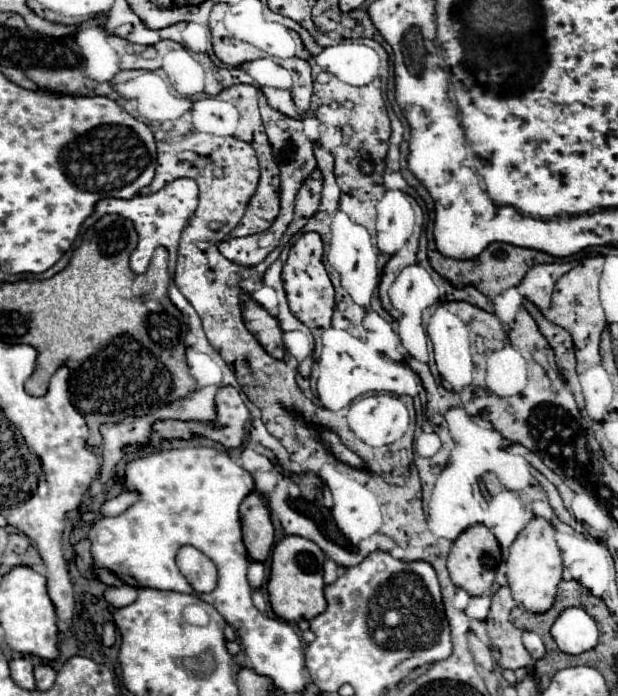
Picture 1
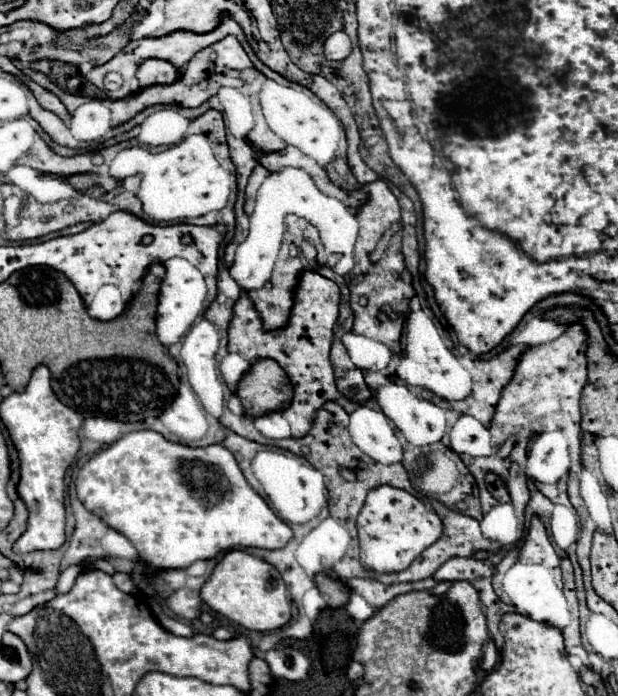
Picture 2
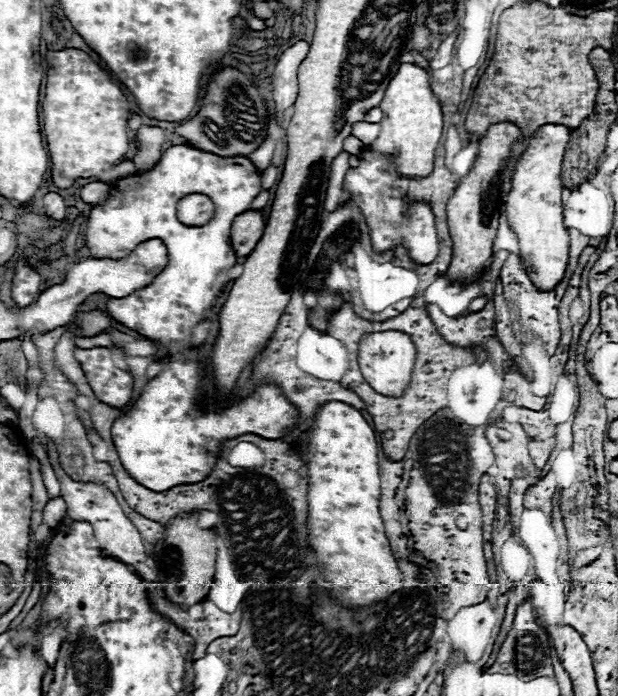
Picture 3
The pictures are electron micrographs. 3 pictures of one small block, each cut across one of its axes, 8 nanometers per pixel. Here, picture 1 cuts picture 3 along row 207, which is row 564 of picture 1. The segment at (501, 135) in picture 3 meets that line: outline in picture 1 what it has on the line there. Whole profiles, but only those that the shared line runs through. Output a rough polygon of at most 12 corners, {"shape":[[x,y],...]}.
{"shape":[[474,524],[456,538],[448,572],[480,596],[492,586],[502,548]]}

